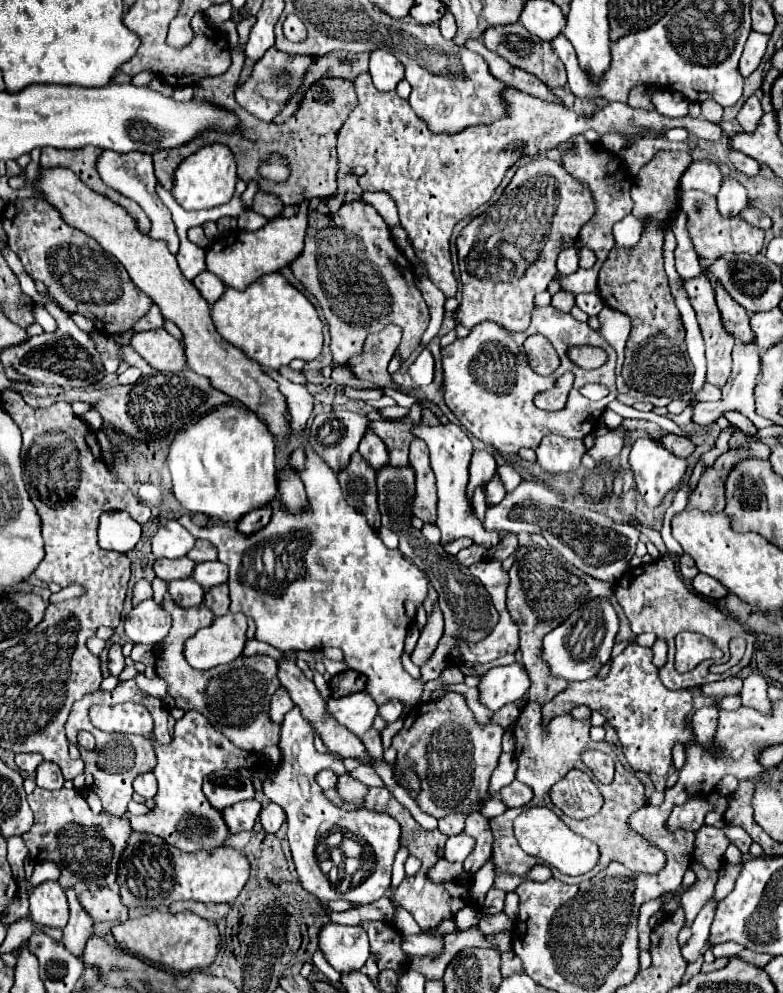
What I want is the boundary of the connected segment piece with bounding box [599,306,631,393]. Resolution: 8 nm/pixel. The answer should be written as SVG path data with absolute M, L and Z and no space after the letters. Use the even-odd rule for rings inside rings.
M605 306L599 314L599 320L601 320L601 332L605 336L605 340L615 348L617 353L617 365L616 365L616 385L619 393L627 393L627 384L621 375L622 366L625 358L625 342L627 342L627 336L629 336L629 330L631 330L631 320L629 316Z

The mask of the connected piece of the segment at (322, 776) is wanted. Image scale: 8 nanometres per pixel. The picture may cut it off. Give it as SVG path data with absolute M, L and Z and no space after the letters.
M321 770L321 772L317 774L317 784L319 784L323 790L327 790L327 788L335 788L337 778L339 778L339 776L337 776L333 770Z

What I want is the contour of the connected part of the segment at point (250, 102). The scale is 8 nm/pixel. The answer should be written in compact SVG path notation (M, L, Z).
M269 48L261 60L255 62L253 72L247 82L237 86L235 100L239 106L243 106L247 112L257 116L259 120L271 122L291 100L291 96L299 90L309 66L313 64L313 56L291 56L287 52L277 52L277 48Z

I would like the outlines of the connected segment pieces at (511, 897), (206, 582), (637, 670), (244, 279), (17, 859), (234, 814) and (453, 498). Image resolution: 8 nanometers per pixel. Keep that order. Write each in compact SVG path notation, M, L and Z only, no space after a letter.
M509 892L505 896L503 912L510 918L515 919L519 912L519 896L515 892Z
M215 560L215 562L201 562L193 570L193 578L197 580L197 584L203 590L209 590L213 586L219 586L219 584L227 582L227 566L223 562L219 562L219 560Z
M637 644L627 646L625 652L611 660L611 668L605 678L589 678L577 684L569 682L569 686L543 706L543 716L555 718L559 714L569 714L579 704L601 712L615 728L623 746L623 754L633 770L667 776L675 742L685 744L693 736L693 730L687 724L687 716L693 708L693 696L689 690L673 692L661 684L659 668L653 664L651 648L643 648Z
M303 200L301 210L295 216L275 218L255 232L237 230L217 238L211 250L207 252L207 270L217 274L225 282L225 286L235 290L245 290L259 276L269 272L279 272L281 268L289 266L303 250L303 238L307 230L307 216L305 216L307 208L309 208L309 202Z
M13 836L7 840L7 860L13 868L13 876L17 882L23 880L23 862L27 858L27 846L23 844L21 836Z
M245 800L239 804L233 804L231 808L223 808L223 820L229 828L231 834L243 832L243 830L253 830L255 826L255 818L259 816L261 804L257 800Z
M437 424L437 426L417 426L413 433L425 441L431 452L431 468L437 478L437 496L439 496L439 518L437 526L441 533L441 544L449 544L461 536L469 536L475 544L491 548L499 542L497 532L487 532L477 520L475 512L471 510L471 502L465 496L465 486L469 482L469 462L473 454L473 444L466 434L466 430L455 424Z

